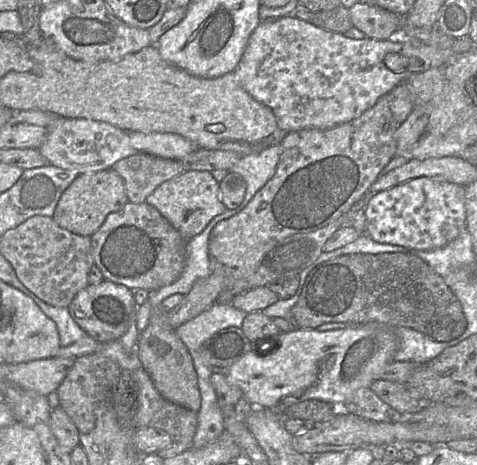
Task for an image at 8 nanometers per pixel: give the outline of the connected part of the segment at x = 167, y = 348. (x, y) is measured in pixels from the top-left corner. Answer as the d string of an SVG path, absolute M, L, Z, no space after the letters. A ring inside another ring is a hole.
M160 306L152 310L148 324L139 332L136 353L142 367L147 371L155 388L164 399L193 412L199 411L201 396L192 358L174 329L168 326L166 313L161 310Z

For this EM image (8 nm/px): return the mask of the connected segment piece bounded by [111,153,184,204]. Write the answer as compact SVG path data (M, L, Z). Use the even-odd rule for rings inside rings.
M145 153L121 159L111 169L123 179L128 201L134 204L145 203L157 187L184 172L180 160Z

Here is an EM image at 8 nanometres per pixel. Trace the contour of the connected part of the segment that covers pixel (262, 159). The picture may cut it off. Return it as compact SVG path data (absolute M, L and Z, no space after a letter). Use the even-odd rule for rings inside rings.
M277 142L258 153L241 156L228 171L239 174L247 183L245 198L238 211L245 208L255 194L274 176L280 155L281 142Z

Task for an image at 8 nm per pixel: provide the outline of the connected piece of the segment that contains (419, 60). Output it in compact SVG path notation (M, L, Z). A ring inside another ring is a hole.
M282 17L268 23L260 23L257 26L251 34L243 55L233 73L240 86L253 99L266 105L272 110L280 130L283 133L289 133L303 129L325 130L347 123L361 116L365 111L373 107L381 97L390 93L412 75L422 73L433 68L445 67L457 56L458 55L454 54L452 50L439 49L421 41L410 41L409 39L403 39L400 36L396 36L388 40L376 40L371 38L354 40L343 34L321 29L296 17Z

